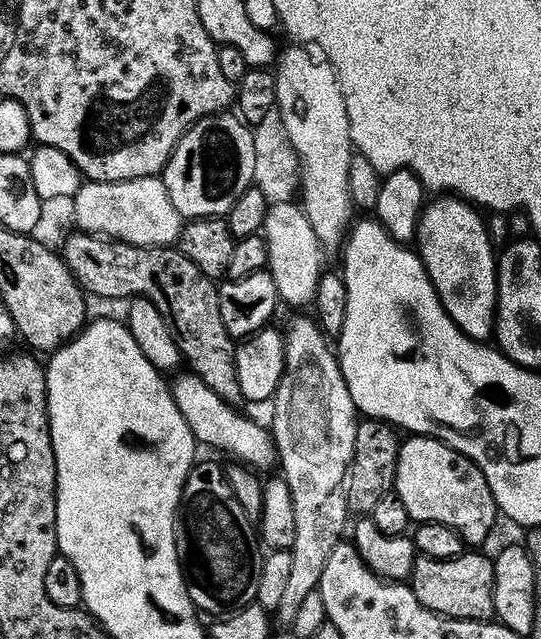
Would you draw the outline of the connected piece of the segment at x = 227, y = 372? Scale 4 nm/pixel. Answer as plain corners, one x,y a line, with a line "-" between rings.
75,231
68,237
68,242
62,248
64,264
76,278
80,288
85,294
96,297
145,297
158,307
158,315
166,319
170,335
178,347
183,364
191,372
195,373
214,395
218,395
229,405
236,407
241,404
240,388
238,387
238,371
236,370
236,347
237,342
226,331
226,323
222,323
222,311
218,307
218,295
220,290
213,278
202,275
186,255
182,255
179,248
153,245
127,245
124,241
101,239
99,236
83,231

